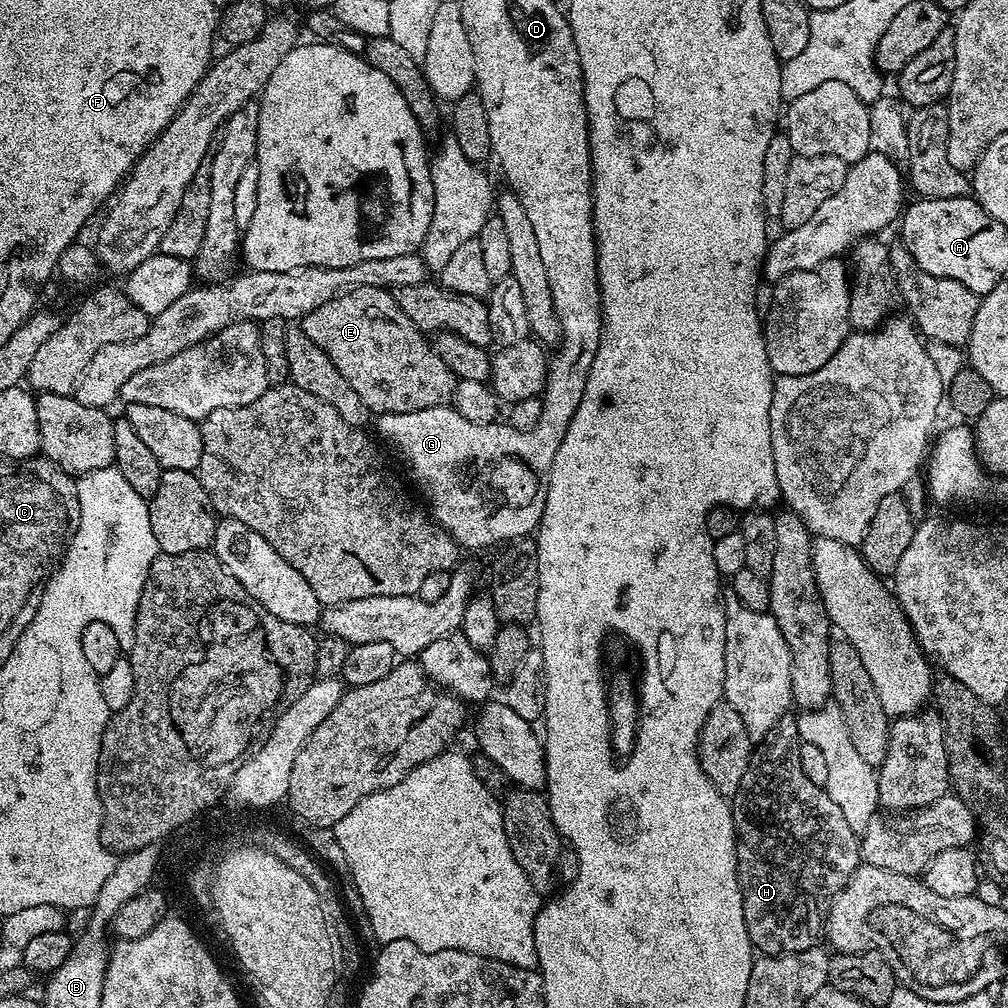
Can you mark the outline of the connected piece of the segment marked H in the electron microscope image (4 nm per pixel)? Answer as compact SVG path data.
M789 714L778 718L774 726L770 729L770 734L766 734L752 749L752 756L748 759L748 769L746 774L742 774L742 786L738 786L735 796L731 797L732 817L734 818L734 830L736 831L736 865L740 875L740 889L742 890L742 910L744 911L744 921L746 930L750 934L750 942L757 953L766 956L781 956L791 952L801 952L817 947L825 939L828 926L828 911L836 901L836 896L850 882L850 878L856 873L857 868L862 863L860 855L860 841L858 833L846 823L842 810L830 798L830 794L824 791L821 785L810 782L806 774L802 774L802 762L800 761L800 735L798 734L798 724L796 716Z

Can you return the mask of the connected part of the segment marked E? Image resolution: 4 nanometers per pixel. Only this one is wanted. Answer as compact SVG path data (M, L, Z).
M362 286L334 298L330 302L322 302L318 310L306 314L302 318L302 331L314 346L322 346L322 350L338 366L342 378L354 386L358 398L366 402L366 406L374 414L393 412L406 414L414 410L439 408L453 399L457 379L456 375L442 362L442 358L432 349L429 337L421 332L406 314L402 314L402 306L398 306L395 295L389 289Z

